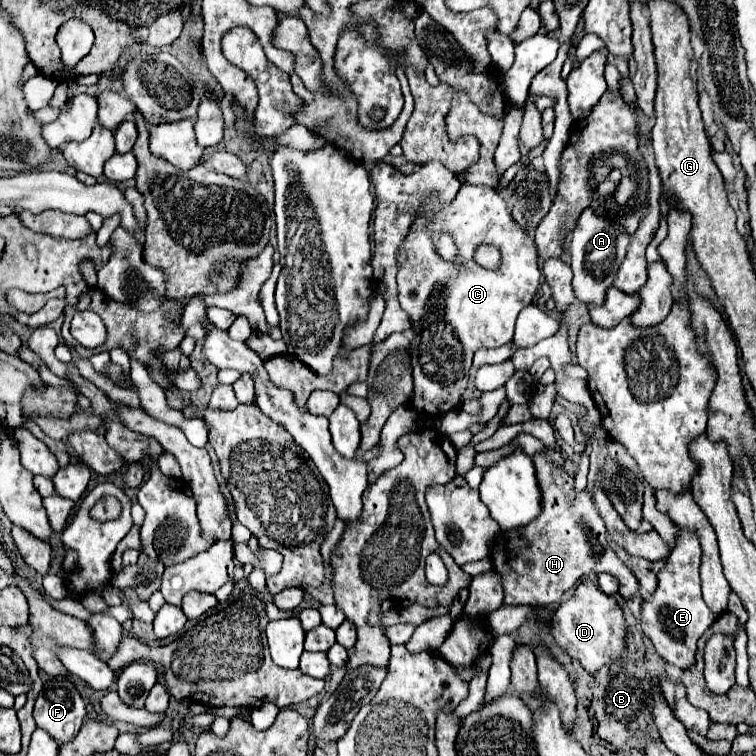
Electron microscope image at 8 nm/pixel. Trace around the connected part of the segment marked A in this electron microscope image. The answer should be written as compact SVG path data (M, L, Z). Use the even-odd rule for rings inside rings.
M593 206L585 208L573 230L573 240L569 246L571 252L571 270L573 270L573 290L579 302L583 304L601 304L605 290L613 284L613 278L627 254L629 234L611 218L605 218L595 212Z

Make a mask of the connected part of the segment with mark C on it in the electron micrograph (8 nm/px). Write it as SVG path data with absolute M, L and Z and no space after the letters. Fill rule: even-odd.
M465 184L449 204L443 204L443 206L441 206L441 210L439 210L437 214L431 216L431 214L427 214L427 212L429 212L429 210L425 210L425 214L419 214L419 216L417 216L417 220L413 222L413 226L411 226L411 230L409 230L409 234L407 234L405 242L403 242L403 246L401 246L397 284L399 284L399 302L401 302L401 308L403 308L403 310L409 310L409 318L411 318L413 322L419 322L419 324L413 324L413 326L415 326L415 328L413 328L415 338L413 338L413 342L411 342L411 368L413 368L413 396L411 396L411 408L417 410L419 414L423 414L425 410L435 410L435 412L447 414L449 410L459 408L459 402L463 402L463 392L465 392L467 382L469 382L469 372L471 372L473 354L475 354L479 348L483 348L483 346L487 346L487 348L491 348L491 346L503 346L503 344L507 344L507 342L513 340L517 314L519 314L525 306L529 306L529 304L533 302L533 298L535 298L535 294L537 294L537 288L539 288L539 284L541 284L541 270L539 270L539 264L537 264L537 248L533 246L533 238L513 220L509 208L507 208L507 204L505 204L505 200L503 200L493 188L487 188L487 186L469 186L469 184ZM431 232L447 232L447 234L451 234L453 240L455 240L455 244L457 244L457 250L459 250L459 258L461 258L461 260L459 260L459 262L445 262L445 260L437 254L437 250L435 250ZM479 244L493 244L493 246L497 246L497 248L501 250L503 262L501 262L501 266L499 266L497 270L483 270L483 268L479 268L479 266L473 262L473 252L475 252L475 248L477 248Z

